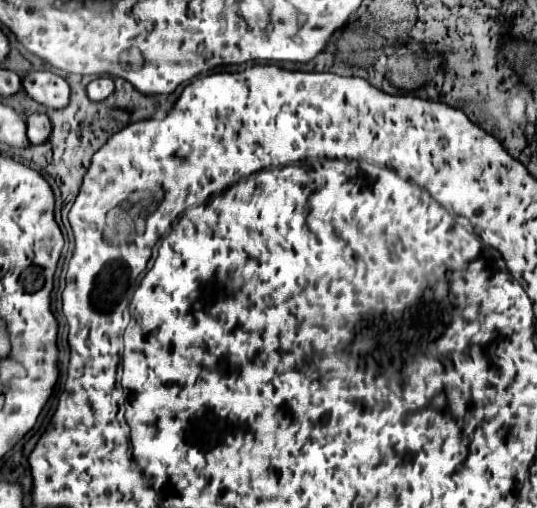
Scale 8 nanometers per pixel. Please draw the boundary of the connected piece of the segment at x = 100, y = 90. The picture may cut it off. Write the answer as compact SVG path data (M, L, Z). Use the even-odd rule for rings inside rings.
M101 76L101 78L95 78L93 82L89 82L87 86L87 96L89 100L95 100L95 102L101 102L105 100L111 92L113 92L113 80L107 78L107 76Z

